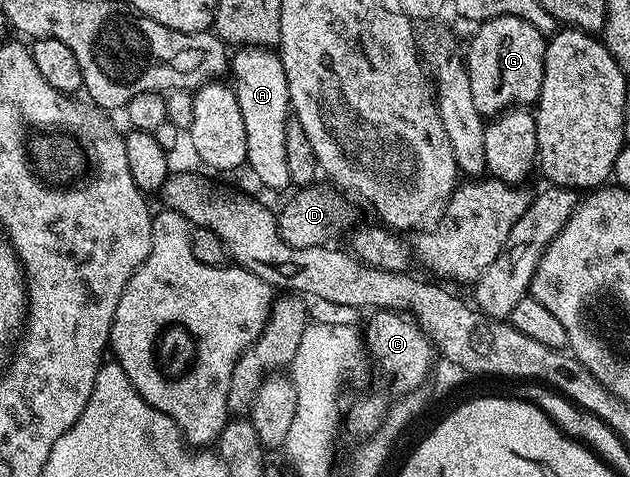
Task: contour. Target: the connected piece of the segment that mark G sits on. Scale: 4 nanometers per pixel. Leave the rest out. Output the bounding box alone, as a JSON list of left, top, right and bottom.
[464,16,547,116]

